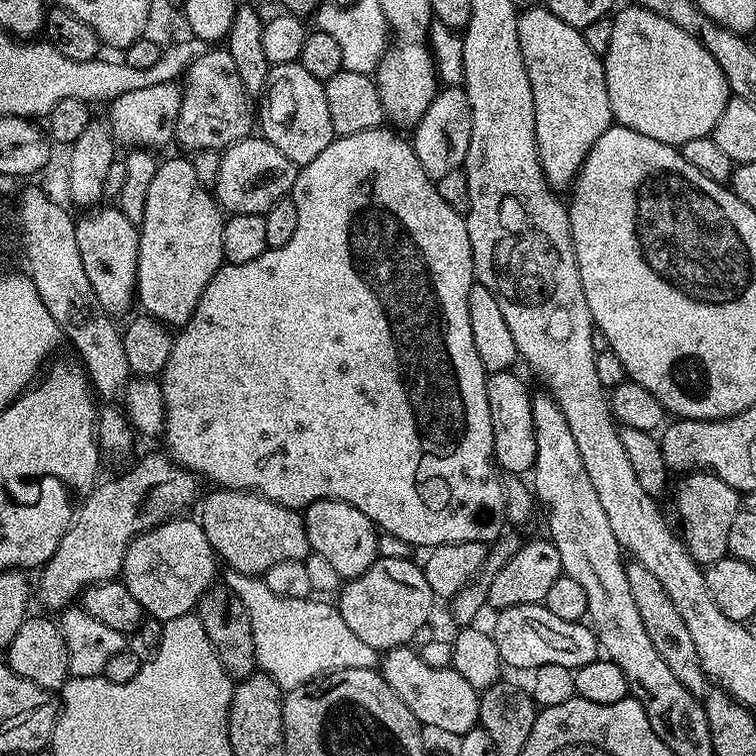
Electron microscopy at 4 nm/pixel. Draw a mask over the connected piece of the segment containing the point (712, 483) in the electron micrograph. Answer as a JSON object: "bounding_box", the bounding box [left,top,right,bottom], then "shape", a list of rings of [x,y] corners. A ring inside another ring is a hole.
{"bounding_box":[676,472,742,566],"shape":[[[693,472],[681,480],[676,488],[676,512],[684,523],[682,541],[696,563],[707,566],[728,555],[730,522],[742,511],[742,496],[711,472]]]}

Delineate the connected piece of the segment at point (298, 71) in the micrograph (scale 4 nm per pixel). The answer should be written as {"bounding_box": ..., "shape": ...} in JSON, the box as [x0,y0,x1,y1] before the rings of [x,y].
{"bounding_box":[258,62,334,166],"shape":[[[299,62],[271,65],[268,70],[268,87],[264,89],[262,99],[264,105],[261,108],[259,105],[258,108],[259,131],[263,138],[280,150],[290,162],[297,166],[309,164],[314,162],[314,158],[318,158],[318,154],[322,154],[322,150],[326,150],[326,146],[330,146],[334,133],[330,126],[330,110],[326,107],[323,83],[314,78],[314,74],[310,74]]]}

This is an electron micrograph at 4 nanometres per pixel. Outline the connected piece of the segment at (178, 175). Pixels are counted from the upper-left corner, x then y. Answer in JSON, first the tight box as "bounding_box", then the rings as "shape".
{"bounding_box":[136,159,225,326],"shape":[[[191,159],[163,160],[156,165],[156,173],[150,182],[150,194],[146,194],[146,214],[138,225],[140,245],[138,246],[138,274],[136,275],[136,300],[143,311],[169,326],[183,326],[194,314],[202,290],[214,278],[214,274],[225,263],[222,250],[222,230],[225,213],[217,203],[215,195],[198,182]]]}

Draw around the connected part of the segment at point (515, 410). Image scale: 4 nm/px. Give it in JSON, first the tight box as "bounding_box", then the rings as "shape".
{"bounding_box":[486,371,536,474],"shape":[[[515,371],[493,372],[486,382],[486,402],[490,406],[492,423],[492,451],[494,460],[504,472],[524,474],[529,471],[536,457],[534,446],[533,393],[528,392],[524,380]]]}

